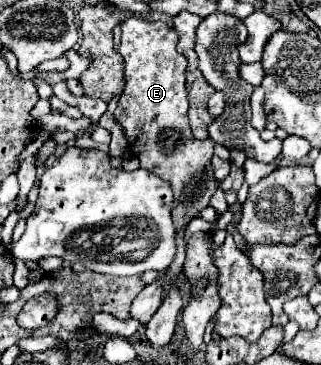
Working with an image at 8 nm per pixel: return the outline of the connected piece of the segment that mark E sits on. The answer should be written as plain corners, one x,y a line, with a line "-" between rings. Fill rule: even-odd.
130,18
130,22
121,24
121,42
118,52
122,54
126,62
126,88
122,96
118,98
118,106
114,110
116,120
124,126
130,154
140,160
140,166
158,174
160,178
166,178
174,186
176,196
176,210
174,210
174,222
176,230
182,230
194,216
200,214
202,208
208,206
210,196
216,192
216,182
210,172
210,158
214,154
214,142
212,140
196,140
188,124
188,90
186,90
186,58
176,50
178,34
172,28
172,24
166,22
142,22
140,18

